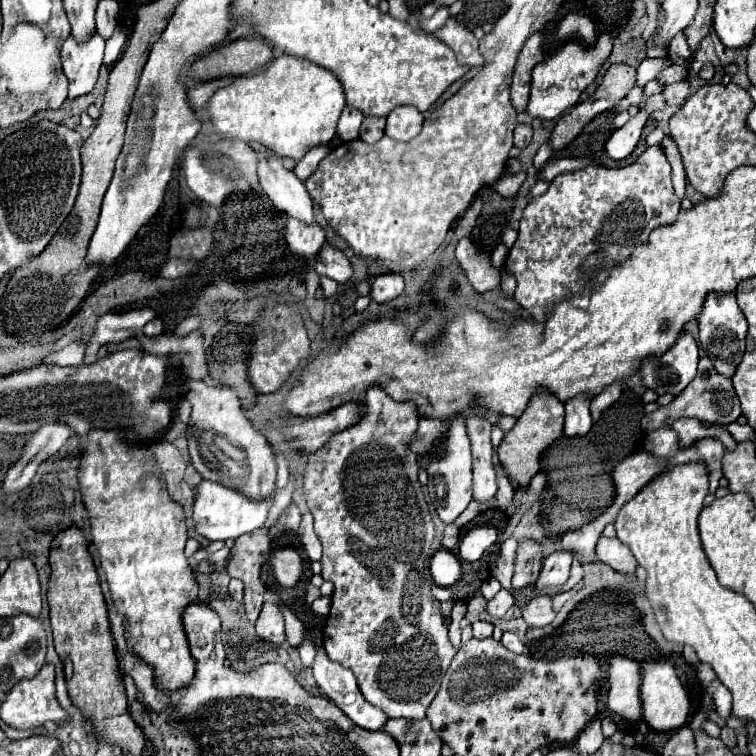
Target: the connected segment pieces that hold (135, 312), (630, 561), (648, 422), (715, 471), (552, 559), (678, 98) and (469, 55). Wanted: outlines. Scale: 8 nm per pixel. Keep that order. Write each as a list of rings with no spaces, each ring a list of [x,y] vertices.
[[[149,307],[127,310],[126,313],[106,313],[98,319],[96,331],[88,341],[86,349],[86,363],[96,361],[96,353],[100,345],[120,345],[128,339],[134,339],[148,321],[152,321],[156,313]]]
[[[600,537],[598,545],[596,545],[596,555],[602,563],[610,565],[616,571],[622,573],[634,573],[636,571],[636,559],[630,553],[630,549],[620,541],[620,539],[608,539],[608,537]]]
[[[702,357],[698,363],[698,373],[692,379],[692,383],[666,407],[658,407],[656,411],[644,415],[642,419],[642,429],[644,431],[654,431],[660,429],[664,425],[672,425],[676,419],[680,417],[694,417],[700,421],[708,421],[708,423],[718,423],[718,425],[728,425],[734,423],[740,417],[740,401],[736,397],[736,391],[730,383],[728,377],[720,375],[714,365],[710,363],[708,357]]]
[[[714,437],[700,439],[696,445],[698,447],[694,447],[694,449],[682,451],[678,457],[672,459],[672,463],[686,463],[686,461],[702,459],[708,465],[708,471],[710,471],[710,493],[714,493],[718,489],[720,477],[724,475],[722,473],[722,457],[726,453],[726,447]]]
[[[554,551],[550,557],[546,557],[542,571],[538,575],[538,581],[534,583],[534,589],[538,591],[536,599],[540,597],[554,597],[550,593],[544,593],[544,589],[556,589],[562,587],[568,581],[570,575],[570,565],[572,565],[572,555],[566,551]]]
[[[684,79],[684,81],[678,81],[678,83],[666,85],[662,93],[664,93],[668,105],[682,105],[690,95],[690,83],[688,83],[688,79]]]
[[[448,19],[446,25],[440,31],[436,31],[436,37],[444,41],[456,53],[462,65],[480,67],[484,63],[482,55],[478,53],[478,41],[474,33],[468,27],[464,27],[462,23],[458,23],[456,19]]]

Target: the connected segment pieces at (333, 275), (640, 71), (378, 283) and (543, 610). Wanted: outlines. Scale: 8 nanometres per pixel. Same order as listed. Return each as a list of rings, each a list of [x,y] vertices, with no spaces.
[[[326,247],[320,251],[314,269],[318,275],[326,275],[330,279],[334,279],[336,283],[346,283],[352,277],[352,265],[350,261],[334,247]]]
[[[645,58],[637,67],[636,85],[644,87],[649,81],[654,80],[656,75],[671,65],[669,58]]]
[[[386,273],[374,279],[372,283],[372,299],[376,303],[394,301],[404,293],[404,279],[400,273]]]
[[[540,599],[540,601],[532,601],[528,605],[528,609],[524,611],[524,621],[530,627],[546,627],[550,621],[554,619],[554,611],[552,611],[552,601],[550,599]]]

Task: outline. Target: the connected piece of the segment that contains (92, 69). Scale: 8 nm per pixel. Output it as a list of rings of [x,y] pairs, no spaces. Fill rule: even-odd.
[[[92,33],[84,43],[74,39],[74,35],[66,37],[62,45],[62,69],[70,81],[68,97],[80,97],[94,89],[102,57],[104,37],[100,33]]]

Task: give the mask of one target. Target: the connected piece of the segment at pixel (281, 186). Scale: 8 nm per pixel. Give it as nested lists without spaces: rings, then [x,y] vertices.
[[[258,153],[260,167],[258,177],[260,185],[274,205],[274,195],[280,195],[280,205],[292,205],[292,215],[298,217],[304,223],[314,223],[314,205],[310,195],[306,195],[304,183],[294,175],[294,171],[288,171],[282,167],[280,159],[270,153]]]

